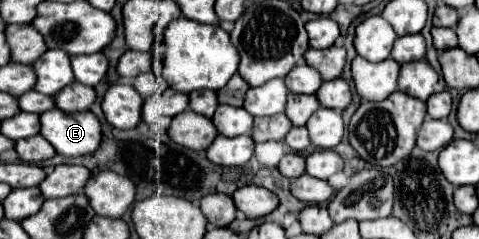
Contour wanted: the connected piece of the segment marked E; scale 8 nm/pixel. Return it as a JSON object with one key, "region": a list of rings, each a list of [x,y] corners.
{"region":[[[49,109],[39,115],[39,125],[39,133],[65,157],[89,155],[101,143],[101,123],[91,111],[63,113]]]}

